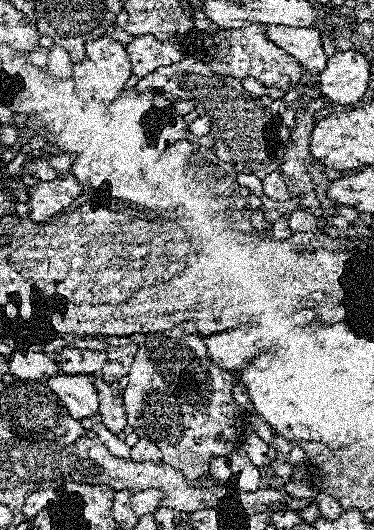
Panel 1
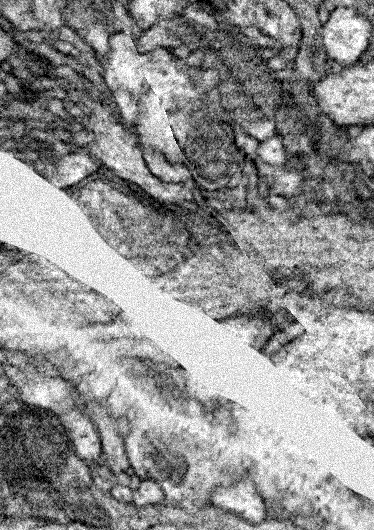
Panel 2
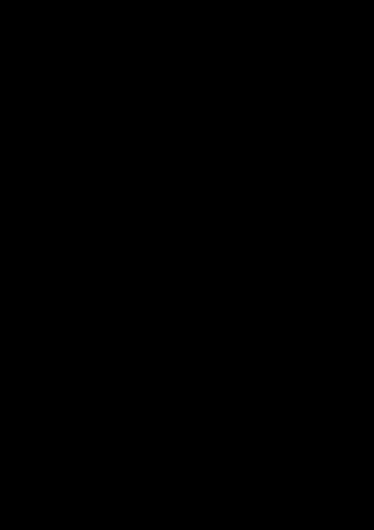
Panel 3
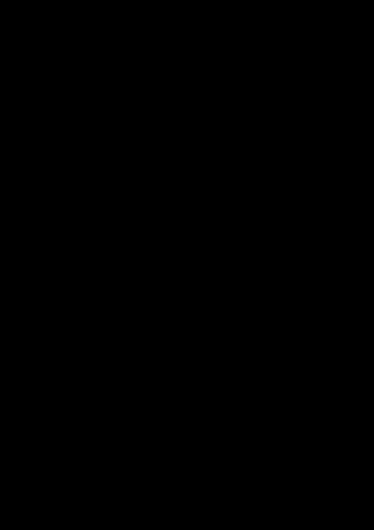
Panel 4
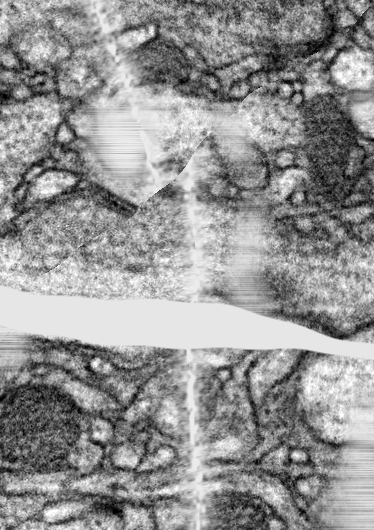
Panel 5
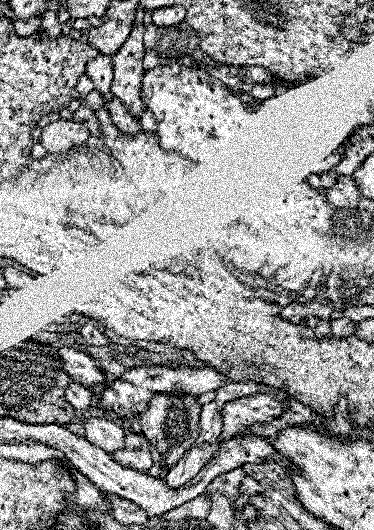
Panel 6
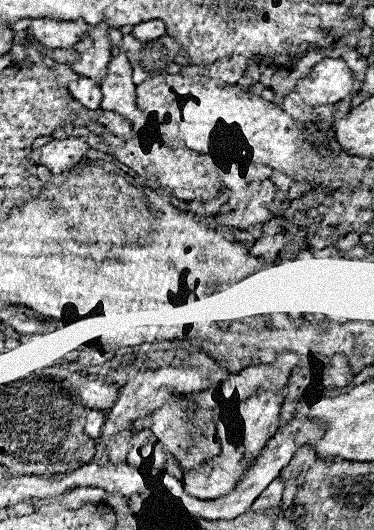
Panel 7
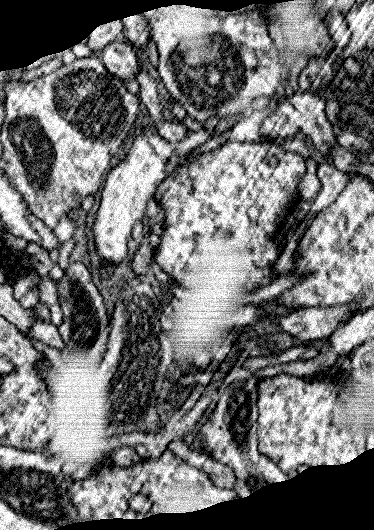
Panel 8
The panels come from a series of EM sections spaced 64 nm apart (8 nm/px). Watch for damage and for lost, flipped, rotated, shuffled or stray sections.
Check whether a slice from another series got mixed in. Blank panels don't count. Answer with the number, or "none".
8

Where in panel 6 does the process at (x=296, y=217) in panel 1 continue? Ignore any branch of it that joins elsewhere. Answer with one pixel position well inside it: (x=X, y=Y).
(x=297, y=276)

